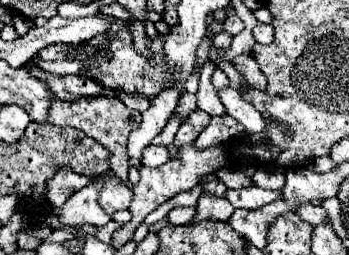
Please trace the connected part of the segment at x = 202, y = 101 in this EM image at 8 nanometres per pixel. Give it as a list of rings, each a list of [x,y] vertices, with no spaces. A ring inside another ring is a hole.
[[[209,60],[201,72],[201,84],[199,84],[199,92],[197,92],[197,108],[207,112],[209,116],[221,116],[221,114],[225,114],[225,106],[221,104],[215,88],[211,86],[213,70],[215,70],[215,66]]]

